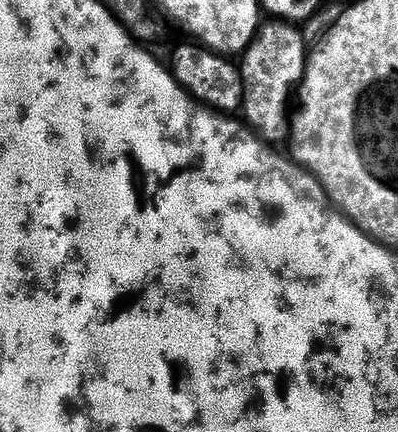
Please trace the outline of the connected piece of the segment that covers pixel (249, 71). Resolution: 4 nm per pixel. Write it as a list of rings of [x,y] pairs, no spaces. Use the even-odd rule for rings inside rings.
[[[271,19],[268,20],[268,22],[268,25],[267,22],[260,24],[259,31],[256,33],[253,43],[241,57],[241,72],[243,75],[243,108],[241,113],[245,118],[246,124],[250,126],[264,142],[286,142],[291,131],[291,117],[289,116],[289,109],[287,113],[287,100],[289,100],[290,97],[292,100],[297,86],[303,80],[303,73],[307,69],[309,45],[303,42],[303,37],[295,30],[298,28],[296,28],[294,24],[278,19]]]

